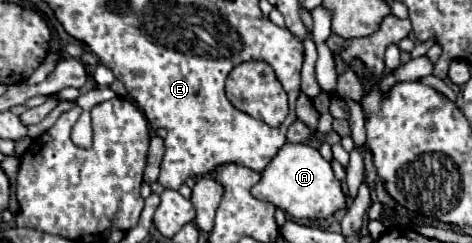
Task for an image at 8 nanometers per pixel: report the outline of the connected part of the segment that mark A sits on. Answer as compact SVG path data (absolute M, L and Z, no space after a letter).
M286 143L260 173L260 181L250 189L250 193L260 201L276 205L294 219L324 219L346 205L342 183L334 177L330 163L322 159L318 149L306 143Z

